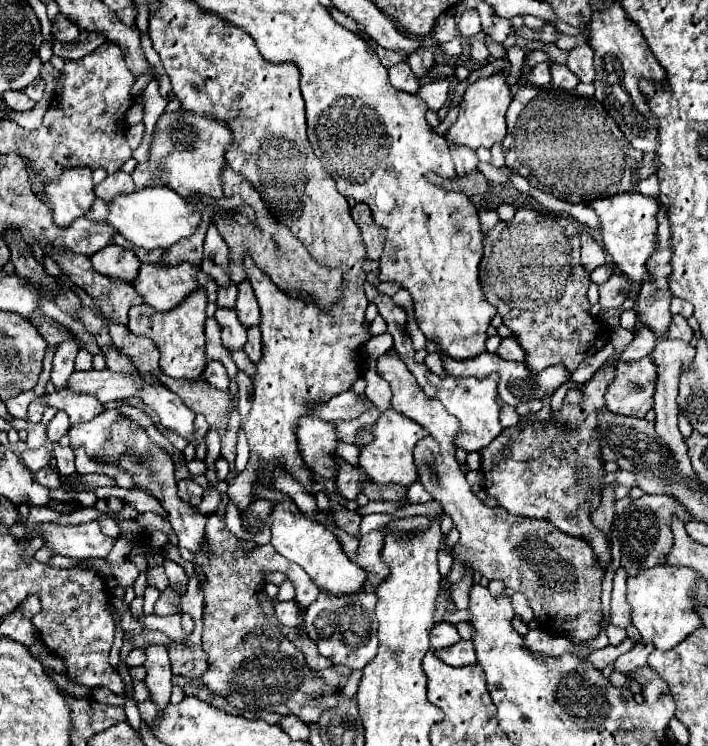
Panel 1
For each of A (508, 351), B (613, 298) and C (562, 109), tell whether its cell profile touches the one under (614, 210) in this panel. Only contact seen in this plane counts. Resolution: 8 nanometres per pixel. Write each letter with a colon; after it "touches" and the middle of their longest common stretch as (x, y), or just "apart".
A: apart
B: touches (624, 275)
C: touches (612, 196)

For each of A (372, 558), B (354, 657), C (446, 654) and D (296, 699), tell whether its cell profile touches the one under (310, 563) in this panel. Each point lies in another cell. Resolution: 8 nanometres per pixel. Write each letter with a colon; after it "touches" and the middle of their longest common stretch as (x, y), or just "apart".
A: touches (360, 567)
B: touches (352, 593)
C: apart
D: touches (297, 565)

